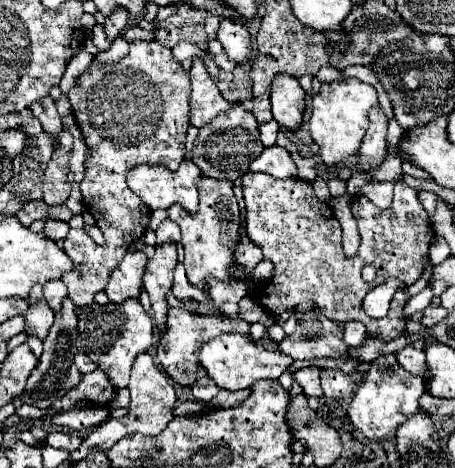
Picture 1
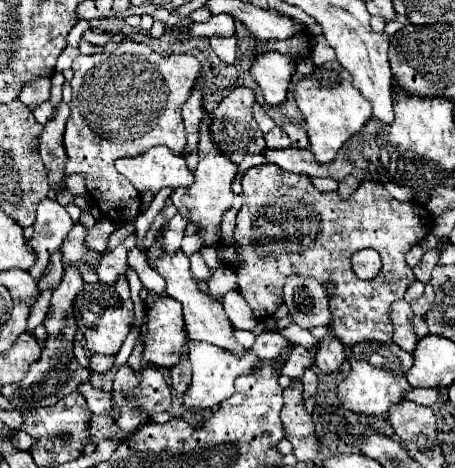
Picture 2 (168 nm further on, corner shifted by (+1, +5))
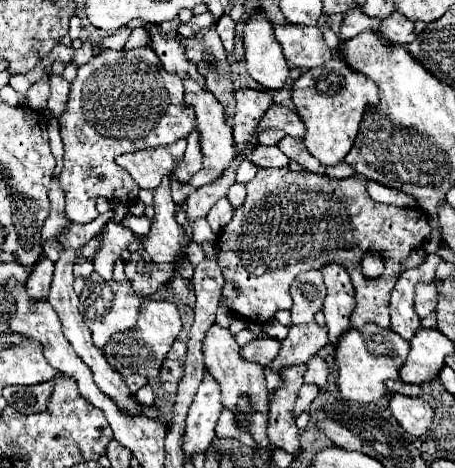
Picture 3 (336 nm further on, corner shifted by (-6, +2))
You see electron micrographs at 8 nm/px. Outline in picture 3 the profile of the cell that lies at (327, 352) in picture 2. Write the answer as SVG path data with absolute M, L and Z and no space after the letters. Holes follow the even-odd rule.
M331 263L321 269L325 277L327 297L323 303L323 313L329 329L329 341L335 345L341 335L351 327L349 315L355 309L355 289L351 285L351 277L347 269Z

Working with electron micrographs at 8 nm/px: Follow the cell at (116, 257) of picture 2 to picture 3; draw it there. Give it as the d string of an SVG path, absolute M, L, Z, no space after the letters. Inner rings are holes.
M109 219L99 231L99 237L101 237L101 247L93 257L93 265L95 265L95 273L109 281L113 277L115 261L119 259L127 243L135 239L135 235L125 225L113 223L113 219Z

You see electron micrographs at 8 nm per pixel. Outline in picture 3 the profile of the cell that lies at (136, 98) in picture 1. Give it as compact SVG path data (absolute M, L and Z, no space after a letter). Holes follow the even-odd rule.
M139 47L133 51L103 51L89 63L81 65L75 81L71 83L69 101L63 117L59 117L59 127L65 145L59 181L65 195L95 195L95 199L107 197L111 203L131 203L137 199L139 185L115 163L115 157L135 149L147 149L149 145L169 145L187 137L195 127L195 113L183 101L183 83L179 75L167 73L149 47Z

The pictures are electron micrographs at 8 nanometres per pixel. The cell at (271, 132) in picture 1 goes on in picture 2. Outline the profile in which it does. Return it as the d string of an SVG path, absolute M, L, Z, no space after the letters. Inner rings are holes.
M274 126L264 138L266 138L268 148L288 148L290 146L290 138L284 130L280 130L280 126Z

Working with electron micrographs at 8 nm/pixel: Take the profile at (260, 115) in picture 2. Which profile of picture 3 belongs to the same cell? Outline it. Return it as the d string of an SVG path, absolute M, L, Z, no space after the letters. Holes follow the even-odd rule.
M267 129L267 131L263 131L261 135L259 135L259 143L261 145L279 145L279 141L285 137L285 133L283 131L279 131L279 129Z

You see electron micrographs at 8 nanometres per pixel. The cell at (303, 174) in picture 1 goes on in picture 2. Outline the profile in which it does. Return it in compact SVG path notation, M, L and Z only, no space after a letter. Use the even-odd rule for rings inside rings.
M236 88L232 90L212 112L212 122L210 122L210 134L212 140L216 142L218 150L232 162L240 164L246 154L262 154L266 150L264 134L260 134L260 128L256 126L256 120L252 116L252 104L254 104L254 92L250 88Z

